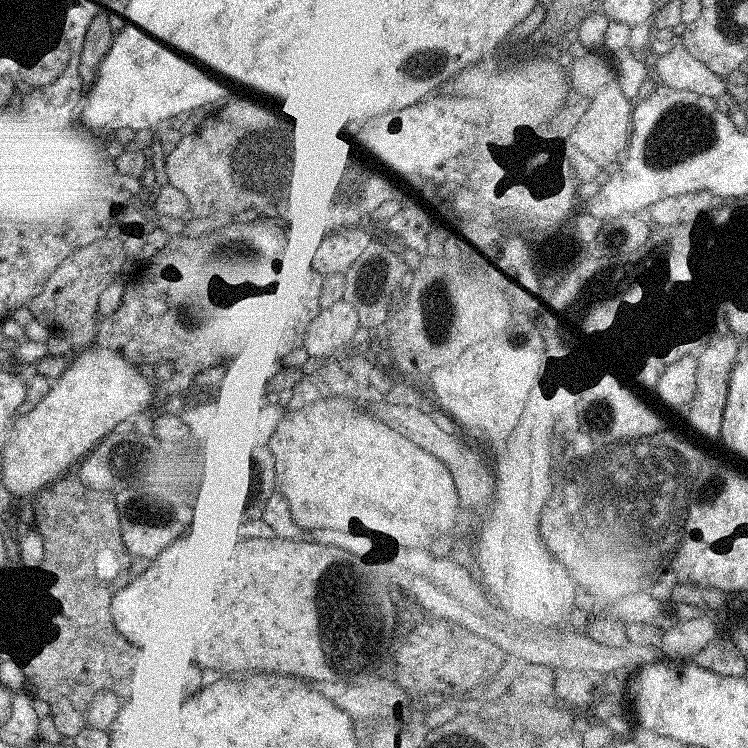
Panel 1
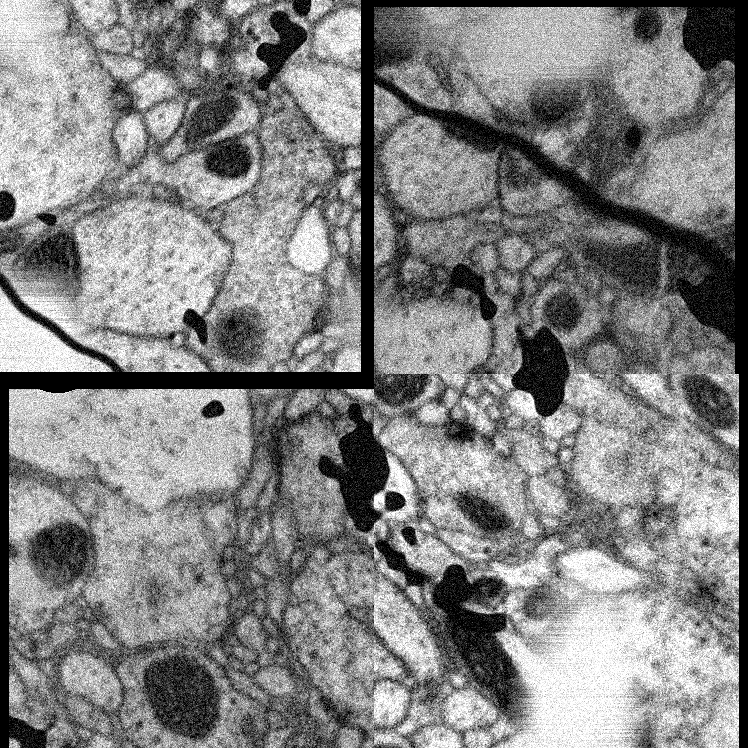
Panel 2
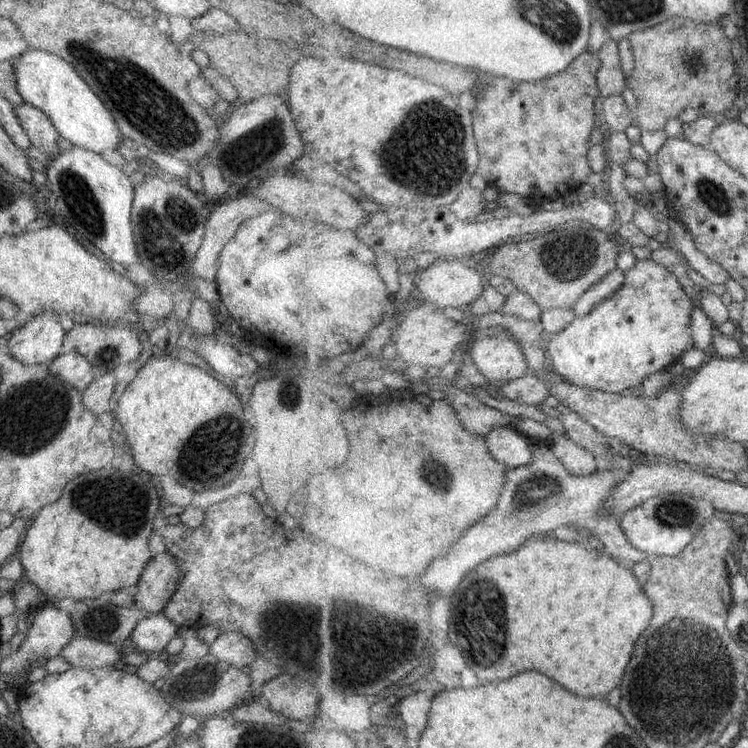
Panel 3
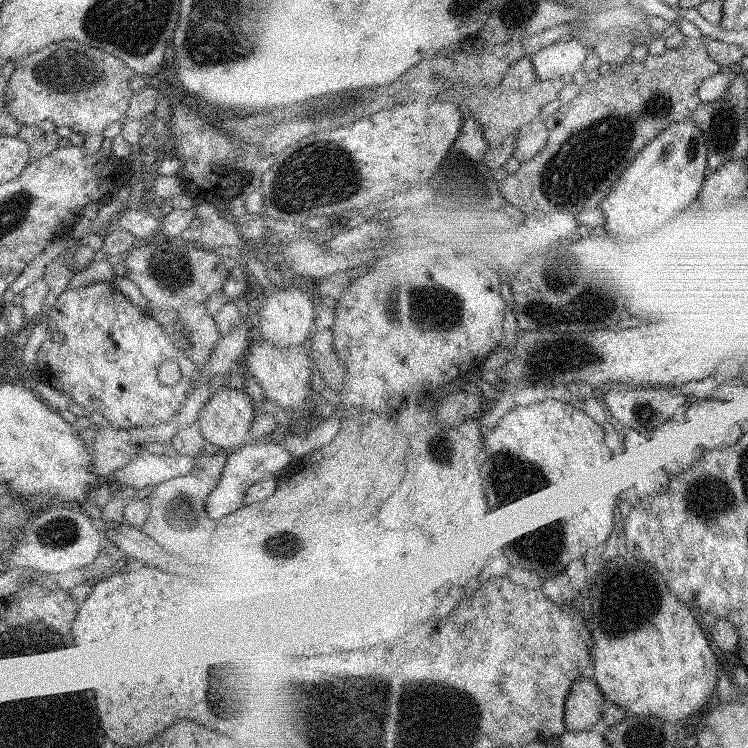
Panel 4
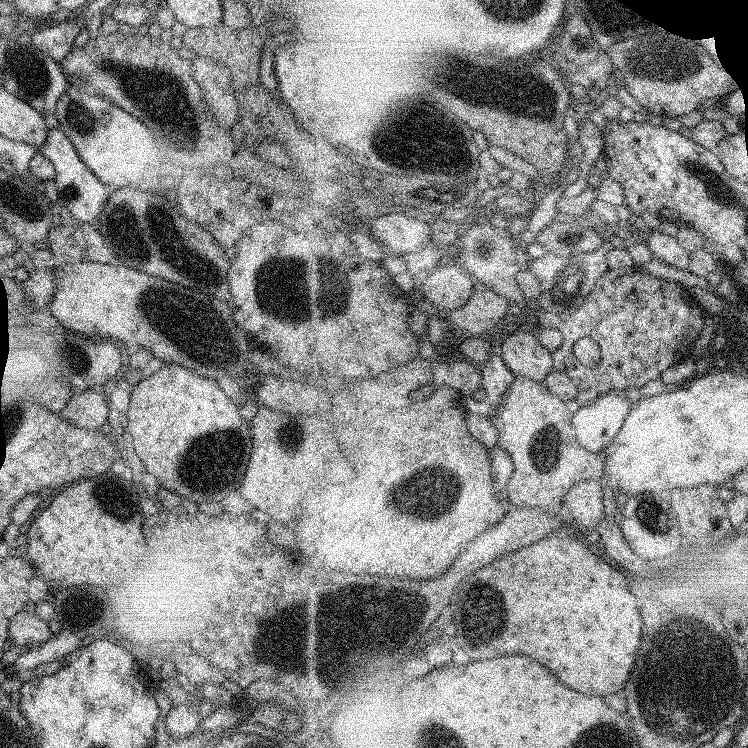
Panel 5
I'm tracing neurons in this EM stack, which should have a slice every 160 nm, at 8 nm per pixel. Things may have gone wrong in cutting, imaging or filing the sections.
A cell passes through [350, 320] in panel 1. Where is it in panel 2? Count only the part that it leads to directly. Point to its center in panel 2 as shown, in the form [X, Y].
[95, 7]

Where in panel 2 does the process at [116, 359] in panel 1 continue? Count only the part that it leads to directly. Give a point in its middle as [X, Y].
[355, 109]

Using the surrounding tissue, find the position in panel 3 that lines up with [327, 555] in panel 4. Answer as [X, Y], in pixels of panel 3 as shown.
[386, 501]

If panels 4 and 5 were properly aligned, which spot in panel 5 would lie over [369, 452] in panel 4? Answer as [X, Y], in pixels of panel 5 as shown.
[370, 398]

